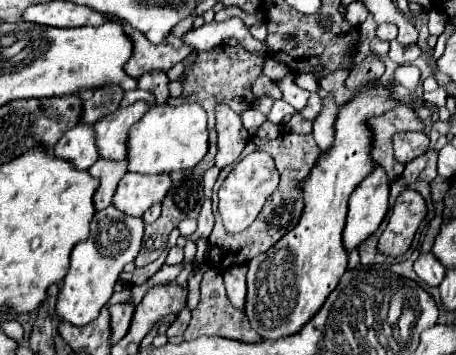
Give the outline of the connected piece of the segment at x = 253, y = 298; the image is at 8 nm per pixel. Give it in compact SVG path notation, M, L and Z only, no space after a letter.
M374 81L340 107L334 123L336 135L332 147L320 153L316 165L304 179L304 213L298 225L272 249L256 255L248 263L248 299L244 313L260 337L278 339L298 333L300 325L320 309L346 273L348 253L342 245L346 205L356 185L376 169L376 161L372 159L374 133L368 121L384 115L396 105L400 105L400 101L396 101L394 87Z

